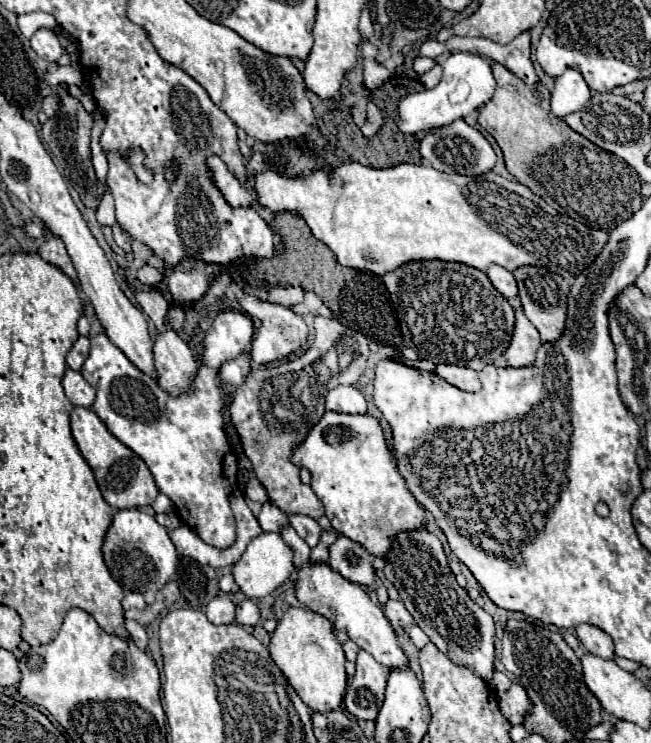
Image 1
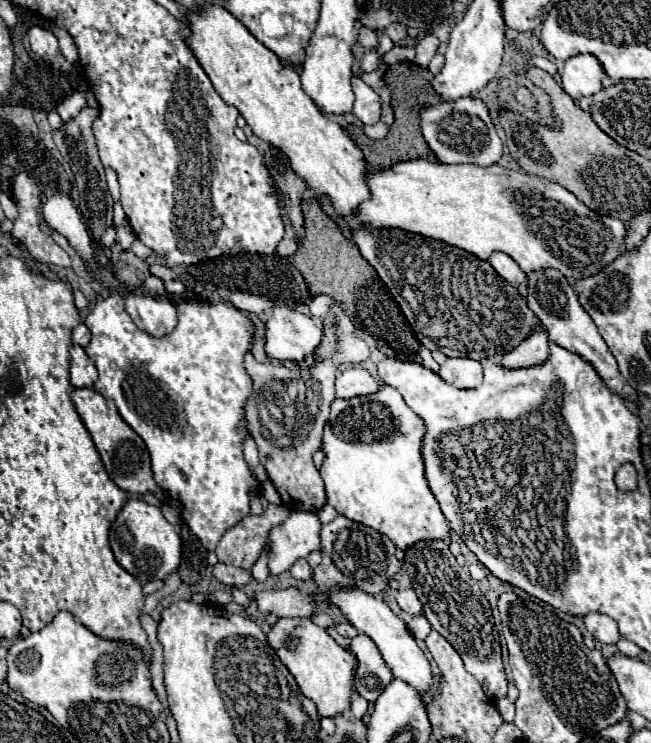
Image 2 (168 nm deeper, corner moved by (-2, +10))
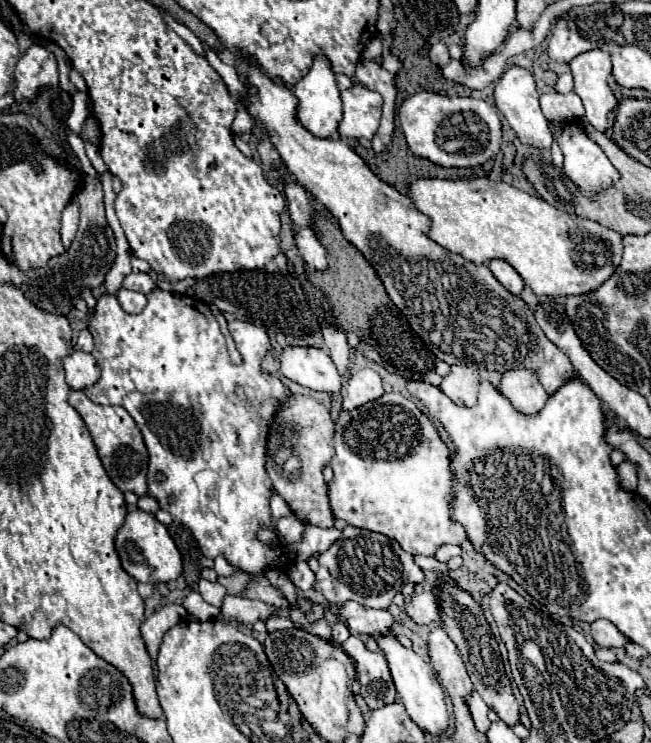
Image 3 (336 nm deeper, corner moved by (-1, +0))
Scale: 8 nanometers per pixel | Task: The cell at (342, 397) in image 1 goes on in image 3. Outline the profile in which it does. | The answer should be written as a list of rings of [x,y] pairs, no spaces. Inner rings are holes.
[[[362,368],[358,370],[342,388],[342,408],[344,410],[354,410],[366,402],[372,402],[384,394],[382,380],[380,376],[370,370]]]

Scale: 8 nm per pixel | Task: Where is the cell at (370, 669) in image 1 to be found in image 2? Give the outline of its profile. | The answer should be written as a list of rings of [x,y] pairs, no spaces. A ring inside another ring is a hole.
[[[357,634],[355,638],[351,638],[349,650],[357,656],[357,662],[359,662],[357,672],[355,672],[355,690],[365,700],[375,702],[379,698],[379,694],[393,680],[393,674],[391,674],[389,666],[385,664],[385,660],[381,658],[379,648],[375,646],[375,642],[369,636]]]

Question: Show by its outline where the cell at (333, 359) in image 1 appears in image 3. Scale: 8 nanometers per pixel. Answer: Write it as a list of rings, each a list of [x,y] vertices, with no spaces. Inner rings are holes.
[[[290,394],[280,402],[280,410],[274,414],[266,438],[266,472],[272,480],[272,488],[286,500],[300,522],[320,528],[334,526],[328,488],[322,478],[322,466],[330,462],[334,454],[332,432],[334,420],[322,402],[306,394]]]

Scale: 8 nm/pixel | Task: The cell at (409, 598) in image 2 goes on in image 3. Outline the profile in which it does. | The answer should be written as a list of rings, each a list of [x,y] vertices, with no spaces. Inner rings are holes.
[[[434,590],[414,592],[412,598],[406,602],[404,610],[416,624],[432,624],[432,622],[436,622],[440,618]]]

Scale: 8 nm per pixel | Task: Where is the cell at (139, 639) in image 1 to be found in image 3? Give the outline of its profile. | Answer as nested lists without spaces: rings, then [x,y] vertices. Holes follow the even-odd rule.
[[[168,604],[168,606],[162,606],[158,608],[150,618],[144,620],[142,624],[142,638],[146,642],[146,648],[148,648],[148,654],[150,658],[154,660],[154,674],[158,676],[158,666],[156,666],[156,654],[158,654],[158,646],[164,638],[164,634],[176,626],[178,622],[182,622],[184,618],[188,616],[188,612],[178,606],[178,604]]]

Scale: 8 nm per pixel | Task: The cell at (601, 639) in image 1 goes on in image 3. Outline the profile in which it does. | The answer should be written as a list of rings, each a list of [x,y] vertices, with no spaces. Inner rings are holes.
[[[596,620],[590,624],[590,634],[600,648],[622,648],[628,644],[628,638],[608,620]]]

